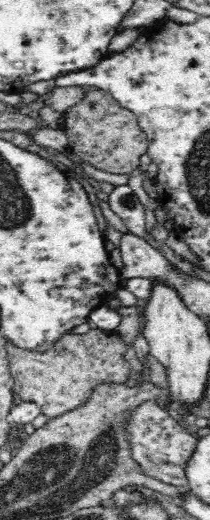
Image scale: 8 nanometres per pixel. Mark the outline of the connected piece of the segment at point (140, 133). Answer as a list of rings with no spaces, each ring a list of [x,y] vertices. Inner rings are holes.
[[[97,89],[82,94],[81,101],[65,110],[62,118],[65,118],[61,123],[69,140],[68,150],[98,170],[104,170],[110,174],[130,174],[138,168],[140,156],[147,153],[147,134],[140,128],[137,116],[131,110],[120,106],[109,91]]]

